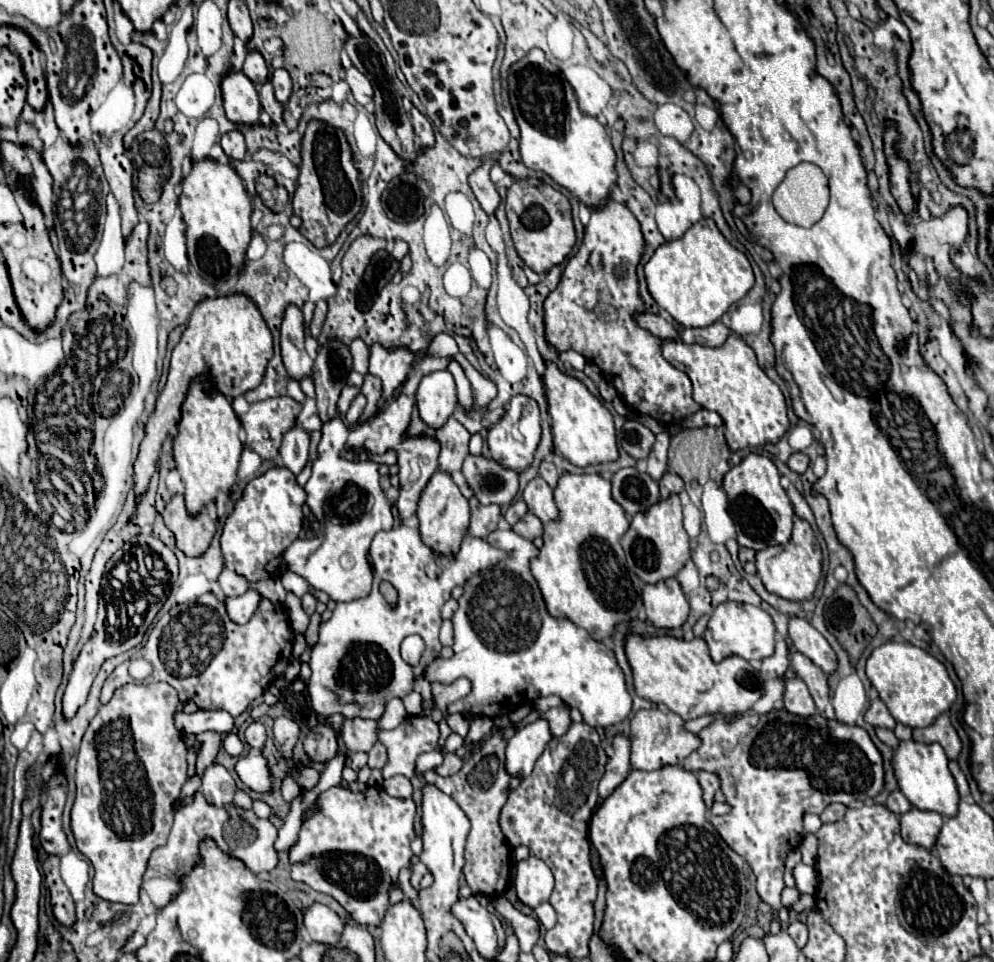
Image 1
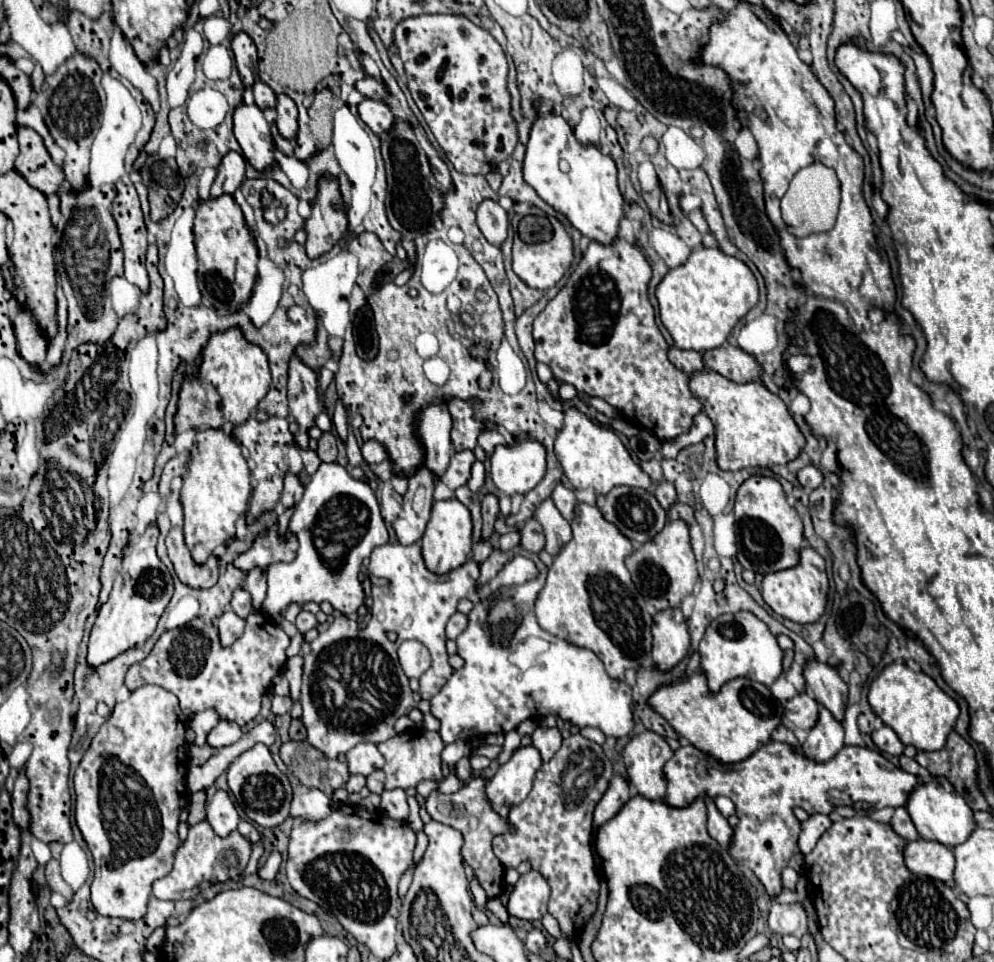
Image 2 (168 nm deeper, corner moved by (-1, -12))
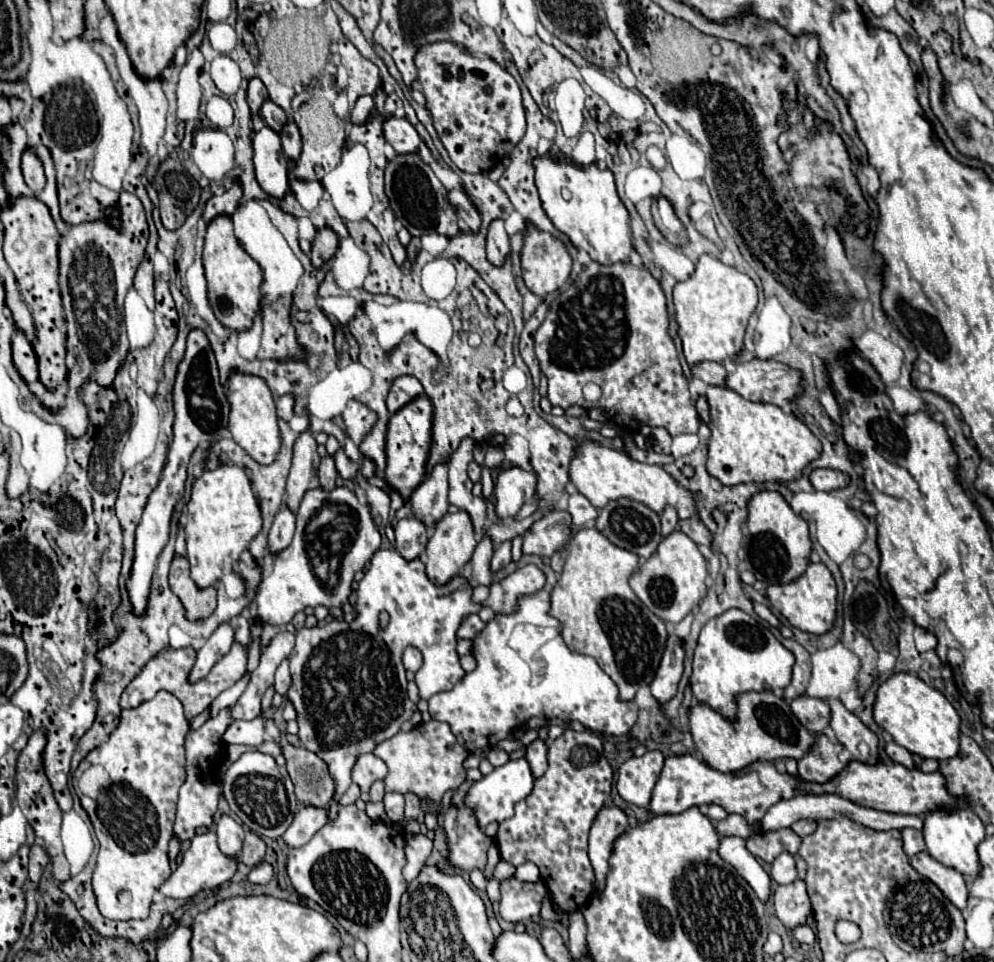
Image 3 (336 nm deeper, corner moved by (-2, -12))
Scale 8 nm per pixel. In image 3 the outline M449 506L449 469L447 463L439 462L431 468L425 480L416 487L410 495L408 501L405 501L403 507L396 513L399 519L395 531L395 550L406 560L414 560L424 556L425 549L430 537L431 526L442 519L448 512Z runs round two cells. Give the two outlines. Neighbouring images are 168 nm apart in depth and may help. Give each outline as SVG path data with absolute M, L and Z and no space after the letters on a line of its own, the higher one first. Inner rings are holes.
M439 462L431 468L425 480L416 487L396 513L398 519L417 516L424 524L435 525L448 512L449 469L447 463Z
M417 516L401 518L395 525L395 550L406 560L424 556L431 526L424 524Z

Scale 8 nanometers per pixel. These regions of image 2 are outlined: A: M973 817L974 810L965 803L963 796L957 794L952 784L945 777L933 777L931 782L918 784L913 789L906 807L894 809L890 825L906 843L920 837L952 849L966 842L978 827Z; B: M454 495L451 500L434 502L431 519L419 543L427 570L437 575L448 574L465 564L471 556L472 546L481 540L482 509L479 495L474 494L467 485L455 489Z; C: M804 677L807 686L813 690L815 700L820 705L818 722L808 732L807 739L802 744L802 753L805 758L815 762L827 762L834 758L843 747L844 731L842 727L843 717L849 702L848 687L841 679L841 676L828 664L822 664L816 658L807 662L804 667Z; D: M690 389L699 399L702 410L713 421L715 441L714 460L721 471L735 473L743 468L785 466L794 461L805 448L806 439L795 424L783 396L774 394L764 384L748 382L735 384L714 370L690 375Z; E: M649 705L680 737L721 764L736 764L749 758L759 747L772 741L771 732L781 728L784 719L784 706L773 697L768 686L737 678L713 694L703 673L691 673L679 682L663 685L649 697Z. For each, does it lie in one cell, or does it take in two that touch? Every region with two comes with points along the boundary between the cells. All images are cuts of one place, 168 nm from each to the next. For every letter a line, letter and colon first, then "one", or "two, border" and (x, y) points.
A: two, border (906, 807), (908, 816), (920, 836)
B: two, border (454, 498), (470, 514), (471, 535), (474, 542)
C: two, border (820, 706), (822, 705), (841, 723)
D: one
E: one

